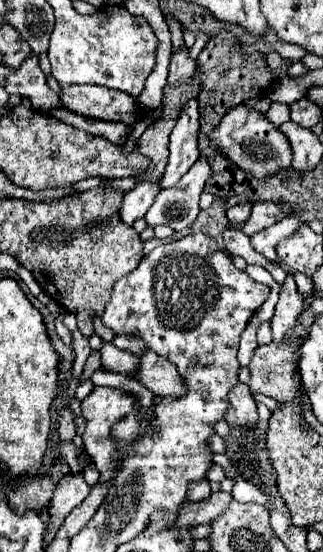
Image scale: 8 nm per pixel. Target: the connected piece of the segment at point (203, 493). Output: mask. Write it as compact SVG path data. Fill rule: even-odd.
M201 480L201 482L193 482L187 490L187 502L203 502L211 496L211 488L209 488L209 482L207 480Z

